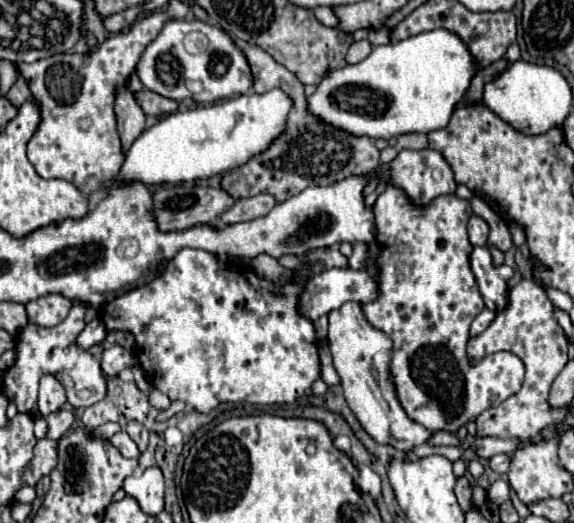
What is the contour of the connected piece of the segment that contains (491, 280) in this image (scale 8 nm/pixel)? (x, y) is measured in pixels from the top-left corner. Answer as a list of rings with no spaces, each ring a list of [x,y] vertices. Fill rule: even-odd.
[[[473,248],[471,252],[471,270],[477,278],[477,286],[485,300],[485,306],[493,312],[507,308],[509,286],[507,280],[513,276],[513,268],[507,264],[495,266],[487,248]]]

